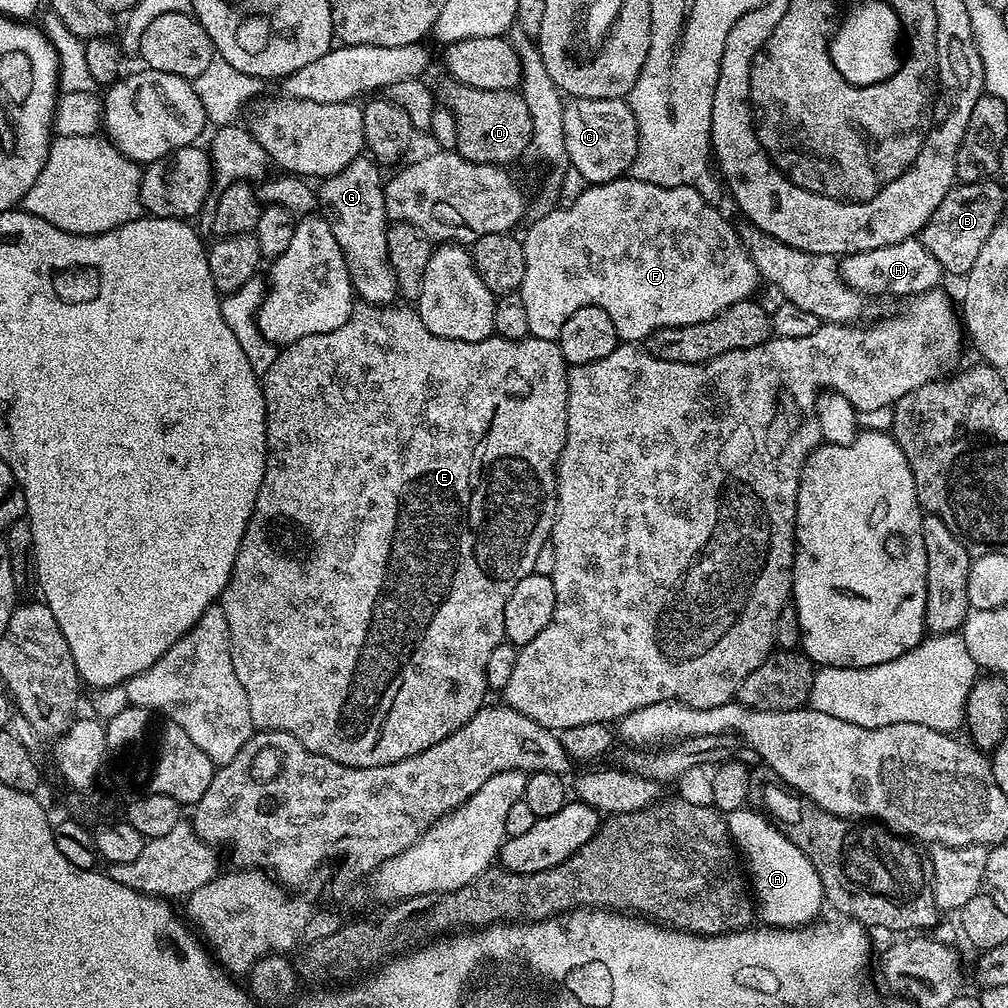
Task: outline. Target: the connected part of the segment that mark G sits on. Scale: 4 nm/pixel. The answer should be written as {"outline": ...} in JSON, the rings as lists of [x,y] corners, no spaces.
{"outline":[[[361,154],[356,160],[350,162],[344,170],[339,170],[333,176],[321,179],[318,184],[318,208],[330,230],[334,230],[334,238],[342,250],[342,258],[346,258],[346,270],[350,274],[352,291],[363,303],[388,306],[397,299],[396,279],[394,270],[388,261],[388,229],[390,221],[386,214],[384,201],[385,177],[382,175],[381,165],[367,155]]]}

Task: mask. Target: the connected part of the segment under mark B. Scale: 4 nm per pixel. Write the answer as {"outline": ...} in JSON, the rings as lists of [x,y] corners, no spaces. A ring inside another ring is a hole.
{"outline":[[[992,178],[973,184],[957,183],[946,198],[942,198],[938,210],[930,214],[924,229],[918,233],[918,239],[930,254],[934,254],[934,258],[938,258],[945,273],[952,275],[953,272],[960,278],[972,269],[986,238],[990,238],[990,232],[1005,215],[1003,191],[1005,189]]]}

